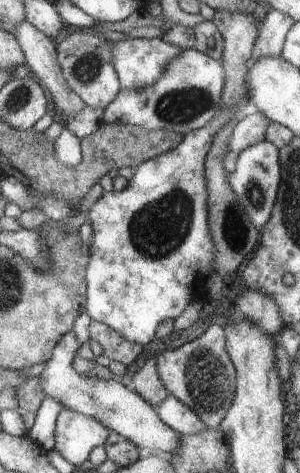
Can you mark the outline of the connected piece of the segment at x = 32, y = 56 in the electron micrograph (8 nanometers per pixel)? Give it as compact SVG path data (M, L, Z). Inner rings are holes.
M27 20L16 25L16 34L20 48L25 54L25 62L30 67L30 72L36 74L36 78L48 89L54 100L54 108L58 112L58 118L69 118L80 114L84 110L85 102L70 88L68 81L63 75L63 68L58 60L57 44L43 32L34 28Z

